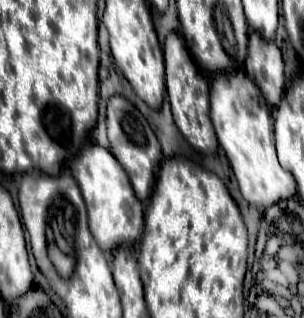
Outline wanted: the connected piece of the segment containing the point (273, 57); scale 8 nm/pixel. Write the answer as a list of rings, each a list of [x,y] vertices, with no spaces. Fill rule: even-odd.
[[[249,30],[249,54],[245,60],[245,70],[251,80],[257,82],[265,100],[277,106],[277,100],[285,90],[283,56],[275,42],[265,42],[259,32]]]

